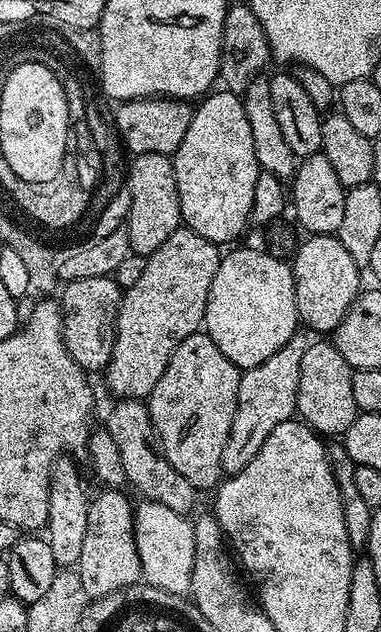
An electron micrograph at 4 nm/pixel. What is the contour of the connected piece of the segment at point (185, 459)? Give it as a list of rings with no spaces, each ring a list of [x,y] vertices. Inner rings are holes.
[[[198,331],[178,343],[159,383],[149,392],[147,404],[159,448],[171,467],[198,491],[216,490],[223,480],[223,449],[235,419],[241,374],[209,336]]]

